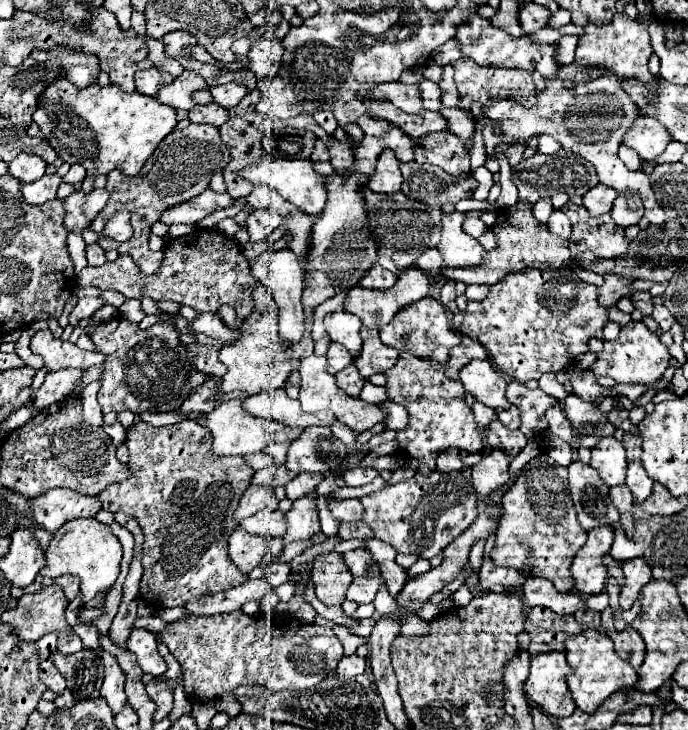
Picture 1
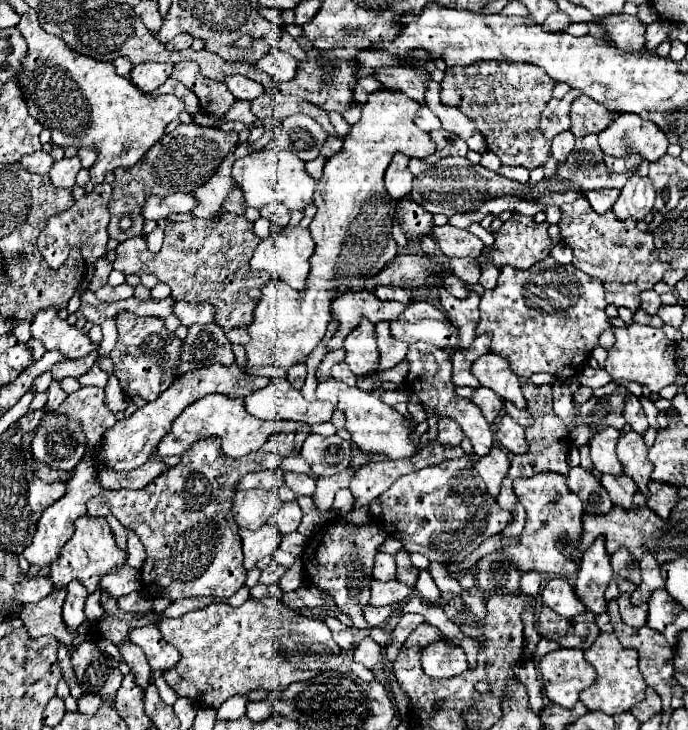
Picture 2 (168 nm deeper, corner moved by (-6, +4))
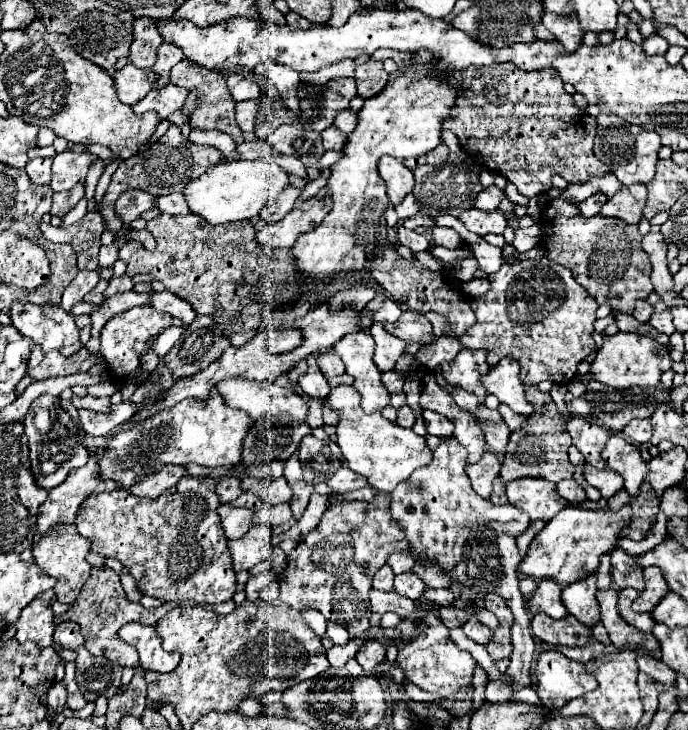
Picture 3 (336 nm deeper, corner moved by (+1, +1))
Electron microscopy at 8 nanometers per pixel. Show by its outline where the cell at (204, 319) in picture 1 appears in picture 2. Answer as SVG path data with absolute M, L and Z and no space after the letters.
M177 302L175 316L181 320L183 326L213 324L215 322L215 308L213 308L213 304L207 304L207 302L199 302L199 304Z

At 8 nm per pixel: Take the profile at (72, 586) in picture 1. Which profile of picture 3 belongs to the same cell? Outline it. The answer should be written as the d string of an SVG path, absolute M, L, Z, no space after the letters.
M60 623L54 631L54 641L64 649L78 649L84 645L84 637L76 629L78 627L74 627L74 623Z

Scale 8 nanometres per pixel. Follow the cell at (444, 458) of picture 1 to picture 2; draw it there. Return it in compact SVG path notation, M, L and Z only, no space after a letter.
M441 420L439 434L437 434L439 444L443 444L443 446L459 446L463 438L465 438L465 434L461 432L461 428L457 428L457 424L453 424L453 420Z

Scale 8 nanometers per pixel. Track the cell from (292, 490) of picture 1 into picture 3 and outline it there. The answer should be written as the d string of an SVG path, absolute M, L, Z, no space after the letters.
M284 477L280 479L242 479L242 491L258 495L266 505L278 505L286 503L292 497L292 489Z

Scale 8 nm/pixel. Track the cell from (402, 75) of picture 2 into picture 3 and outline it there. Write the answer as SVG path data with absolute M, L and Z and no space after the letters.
M368 61L356 67L356 87L358 95L364 99L376 97L386 85L389 74L384 70L382 61Z

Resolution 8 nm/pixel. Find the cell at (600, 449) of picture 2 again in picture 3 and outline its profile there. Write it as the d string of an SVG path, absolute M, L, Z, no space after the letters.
M572 417L572 421L566 425L566 431L572 437L572 445L576 445L578 451L586 457L586 463L590 463L598 469L602 469L606 465L604 459L600 457L600 453L610 437L608 429L582 421L580 417Z

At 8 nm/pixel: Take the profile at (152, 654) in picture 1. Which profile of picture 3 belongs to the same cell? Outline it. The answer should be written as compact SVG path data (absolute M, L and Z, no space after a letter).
M132 621L124 625L118 631L120 639L124 639L128 645L134 645L140 653L140 665L144 669L152 669L158 673L170 673L180 663L180 653L168 653L162 649L162 639L152 625L142 625L138 621Z

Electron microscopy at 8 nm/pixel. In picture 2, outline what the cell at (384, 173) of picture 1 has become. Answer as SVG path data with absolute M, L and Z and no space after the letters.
M397 152L385 172L385 188L389 192L389 196L393 196L393 200L405 198L411 192L411 182L413 182L413 174L407 168L409 156Z

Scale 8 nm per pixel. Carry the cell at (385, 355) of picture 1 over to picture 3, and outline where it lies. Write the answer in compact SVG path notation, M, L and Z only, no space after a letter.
M372 323L370 327L370 335L376 341L376 349L374 349L374 363L380 367L380 371L390 371L398 357L404 353L406 343L394 335L390 335L384 329L384 323Z

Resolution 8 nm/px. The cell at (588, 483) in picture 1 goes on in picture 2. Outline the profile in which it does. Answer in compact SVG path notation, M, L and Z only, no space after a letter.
M575 466L567 472L567 482L569 482L571 492L575 492L581 498L587 514L601 516L601 514L607 514L613 510L613 502L595 472Z

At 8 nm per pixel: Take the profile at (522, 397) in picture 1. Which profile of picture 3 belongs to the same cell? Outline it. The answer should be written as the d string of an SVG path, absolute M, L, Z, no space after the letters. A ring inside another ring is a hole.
M528 387L526 397L536 407L536 415L528 417L526 427L512 431L510 441L506 445L504 461L502 461L502 471L500 471L502 481L508 483L508 481L514 481L520 477L542 477L542 479L548 479L552 483L558 483L562 479L570 479L574 473L574 467L570 465L566 451L572 443L566 435L566 425L564 425L562 413L556 409L550 395L538 391L536 387ZM544 437L546 437L546 441L544 441ZM548 437L550 437L550 441L548 441Z

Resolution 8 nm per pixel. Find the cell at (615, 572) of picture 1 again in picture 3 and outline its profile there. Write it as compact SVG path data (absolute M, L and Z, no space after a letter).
M612 549L612 579L618 589L622 587L634 587L638 591L644 589L644 577L642 571L638 571L638 565L634 563L634 557L628 555L622 549Z

